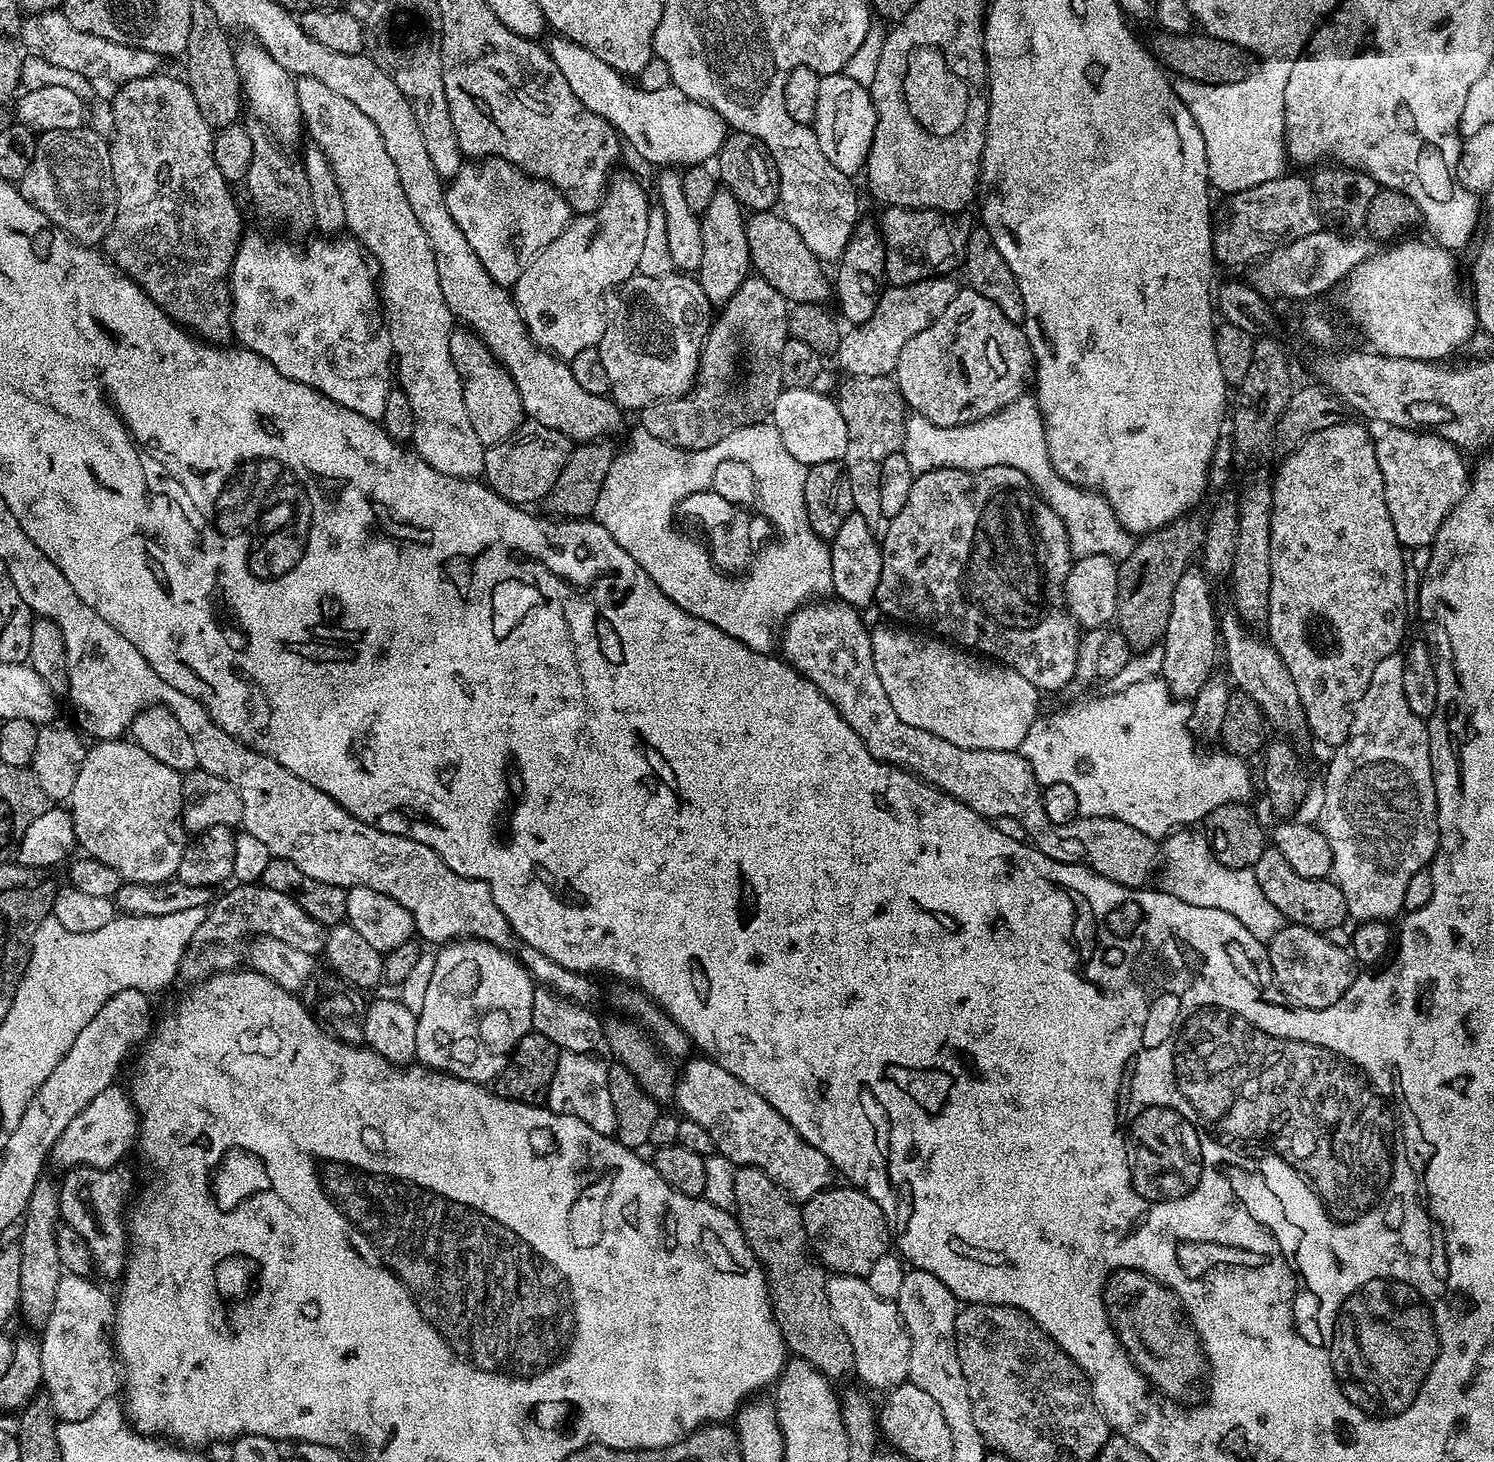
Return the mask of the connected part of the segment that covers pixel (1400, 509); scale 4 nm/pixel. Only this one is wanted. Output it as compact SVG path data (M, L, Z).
M1389 427L1381 436L1375 437L1378 470L1382 470L1382 486L1386 494L1386 510L1390 510L1390 518L1394 522L1394 534L1398 534L1398 542L1408 550L1411 548L1427 549L1436 539L1442 522L1458 506L1458 502L1468 493L1470 468L1464 465L1465 457L1461 449L1446 442L1435 432L1417 430L1415 427Z

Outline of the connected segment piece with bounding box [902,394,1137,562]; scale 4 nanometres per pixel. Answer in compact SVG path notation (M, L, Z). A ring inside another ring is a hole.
M1035 395L1019 396L992 416L953 428L938 426L924 416L909 415L904 422L902 451L906 462L910 462L913 474L939 468L977 472L990 466L1010 466L1014 470L1022 470L1022 474L1030 478L1030 482L1050 506L1050 510L1054 510L1054 514L1062 518L1073 557L1102 554L1119 562L1125 560L1134 550L1137 537L1121 526L1105 496L1095 490L1071 484L1056 473L1050 462L1044 419L1040 407L1036 404Z

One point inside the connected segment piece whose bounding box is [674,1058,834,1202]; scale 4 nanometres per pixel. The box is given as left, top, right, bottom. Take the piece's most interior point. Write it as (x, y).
(746, 1130)

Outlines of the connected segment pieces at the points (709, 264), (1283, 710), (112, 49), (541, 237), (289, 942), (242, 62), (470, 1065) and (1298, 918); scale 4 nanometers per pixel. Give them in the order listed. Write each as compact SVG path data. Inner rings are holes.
M718 190L710 198L710 204L700 216L702 262L698 273L698 283L709 305L722 306L750 275L752 260L744 229L745 219L745 209L736 201L734 194L730 194L727 190Z
M1235 611L1221 615L1218 620L1218 636L1222 641L1222 652L1228 655L1227 675L1239 691L1250 694L1262 710L1264 719L1273 729L1281 728L1284 732L1304 732L1306 721L1304 707L1298 698L1298 686L1286 670L1286 662L1274 650L1274 646L1263 635L1255 636L1253 629L1245 624Z
M63 11L37 12L23 17L20 24L18 40L31 55L50 62L62 70L74 70L82 74L89 82L109 80L112 86L130 82L134 78L146 78L157 71L158 57L150 50L142 50L119 44L106 38L98 38L98 34L86 34L65 18Z
M499 158L465 163L460 173L451 177L444 201L490 278L505 286L515 285L522 270L566 230L574 215L564 195L553 184L535 180L509 160Z
M262 882L237 883L235 887L229 887L225 896L217 895L213 899L205 911L202 926L194 930L194 938L190 938L180 963L178 976L181 981L199 982L217 972L233 971L237 967L236 959L239 956L241 959L242 945L249 938L258 936L273 936L286 942L286 946L292 946L294 950L300 950L314 958L323 953L325 925L310 918L310 914L306 914L306 910L302 910L302 906L294 902L294 898L286 898L286 894L278 894L278 890L270 890Z
M249 42L235 49L236 68L240 71L242 81L242 96L252 107L252 112L265 124L267 131L281 145L296 144L300 140L300 132L302 136L302 117L300 114L300 103L298 102L298 94L296 93L296 80L291 72L287 72L282 66L278 66L278 62L274 62L274 58L270 58L270 54L265 48L260 47L255 42Z
M453 940L451 944L443 945L435 957L430 987L426 989L422 1010L416 1013L416 1060L434 1072L446 1072L474 1084L487 1085L495 1081L508 1064L523 1036L533 1031L532 1007L537 985L513 953L485 940Z
M1271 846L1265 847L1254 867L1258 885L1261 886L1267 902L1276 906L1285 921L1301 924L1310 930L1327 934L1332 927L1345 926L1349 919L1346 898L1342 898L1342 890L1331 879L1315 880L1302 878L1292 869L1290 862L1278 854Z

